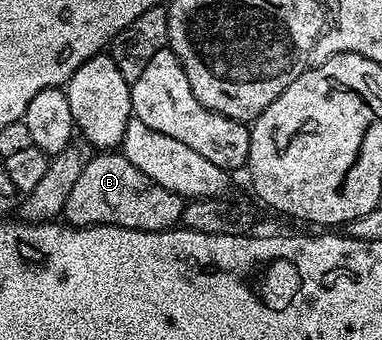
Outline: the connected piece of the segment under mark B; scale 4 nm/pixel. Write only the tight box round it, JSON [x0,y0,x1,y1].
[62,153,185,231]

